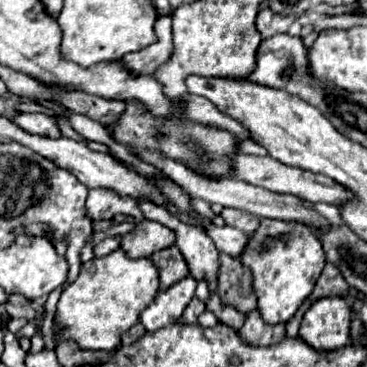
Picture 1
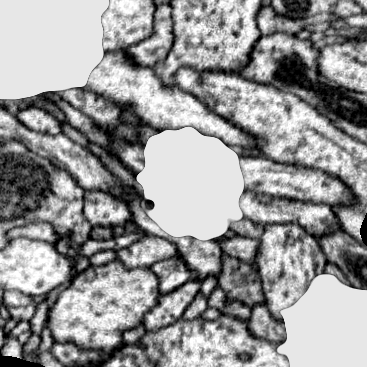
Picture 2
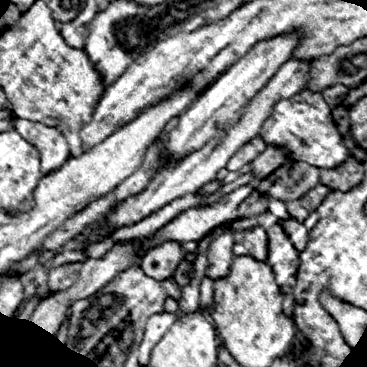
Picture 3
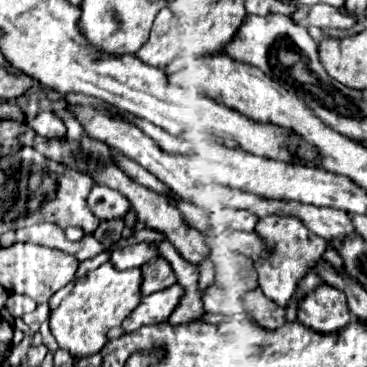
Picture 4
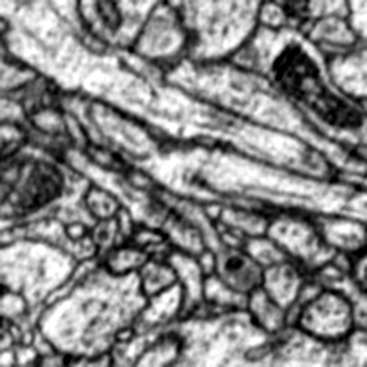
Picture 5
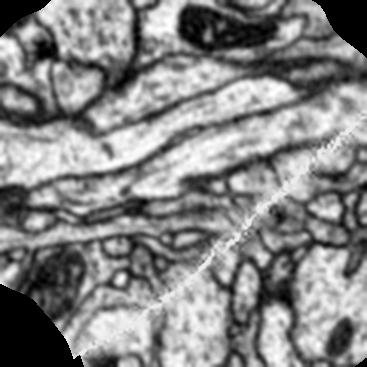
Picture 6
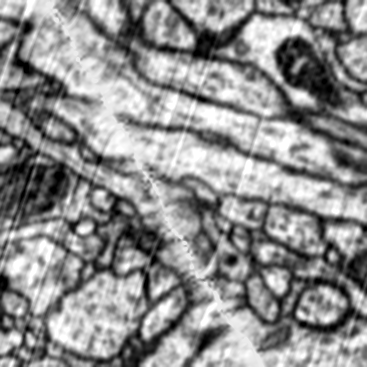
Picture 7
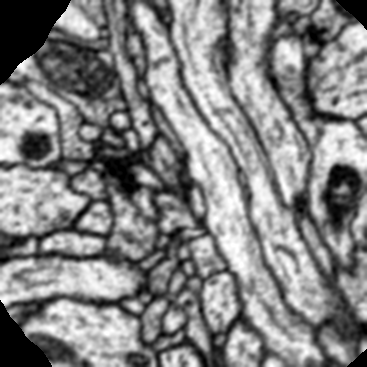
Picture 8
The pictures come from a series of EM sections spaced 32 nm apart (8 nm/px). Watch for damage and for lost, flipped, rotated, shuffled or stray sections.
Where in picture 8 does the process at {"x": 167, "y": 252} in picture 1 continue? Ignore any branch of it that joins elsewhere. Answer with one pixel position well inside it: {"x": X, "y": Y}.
{"x": 97, "y": 218}

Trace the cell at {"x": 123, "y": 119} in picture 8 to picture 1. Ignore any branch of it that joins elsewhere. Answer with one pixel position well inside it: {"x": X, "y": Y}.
{"x": 104, "y": 203}

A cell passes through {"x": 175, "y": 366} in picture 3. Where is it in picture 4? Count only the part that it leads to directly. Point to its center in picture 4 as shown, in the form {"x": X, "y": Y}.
{"x": 32, "y": 270}

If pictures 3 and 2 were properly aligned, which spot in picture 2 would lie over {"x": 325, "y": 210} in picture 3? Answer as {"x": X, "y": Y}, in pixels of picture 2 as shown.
{"x": 228, "y": 320}

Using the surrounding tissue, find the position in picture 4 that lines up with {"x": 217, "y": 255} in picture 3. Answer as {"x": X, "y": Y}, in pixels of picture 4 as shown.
{"x": 135, "y": 253}

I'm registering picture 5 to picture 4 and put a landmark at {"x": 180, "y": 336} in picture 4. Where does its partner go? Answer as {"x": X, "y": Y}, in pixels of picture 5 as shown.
{"x": 186, "y": 331}

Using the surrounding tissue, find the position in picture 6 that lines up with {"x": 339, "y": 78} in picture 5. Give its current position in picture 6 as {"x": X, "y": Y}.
{"x": 240, "y": 5}

